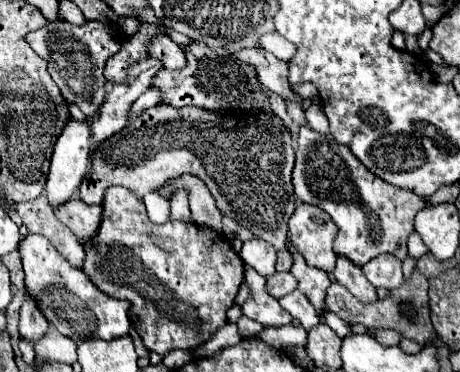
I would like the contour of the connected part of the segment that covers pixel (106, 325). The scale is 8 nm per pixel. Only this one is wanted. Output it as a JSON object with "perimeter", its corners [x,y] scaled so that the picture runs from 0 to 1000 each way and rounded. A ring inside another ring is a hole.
{"perimeter":[[[65,626],[39,669],[57,728],[57,788],[83,809],[91,841],[130,895],[157,906],[161,917],[200,906],[239,917],[278,901],[278,809],[235,798],[217,777],[209,777],[209,766],[174,723],[161,723],[157,712],[148,712],[148,702],[139,702],[139,691],[130,691],[130,680],[122,680],[100,637]]]}

